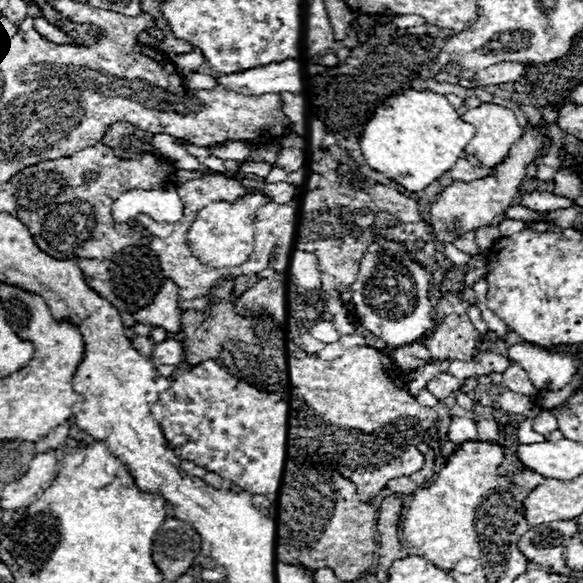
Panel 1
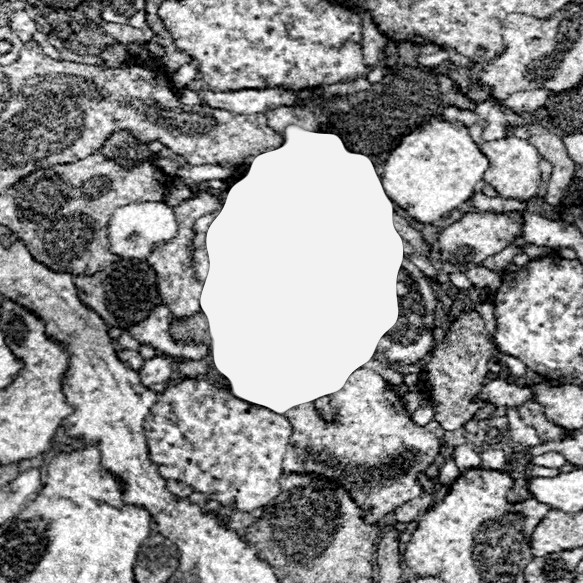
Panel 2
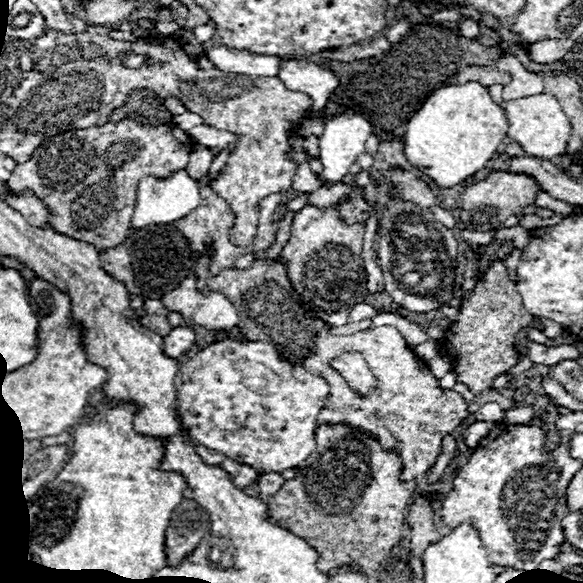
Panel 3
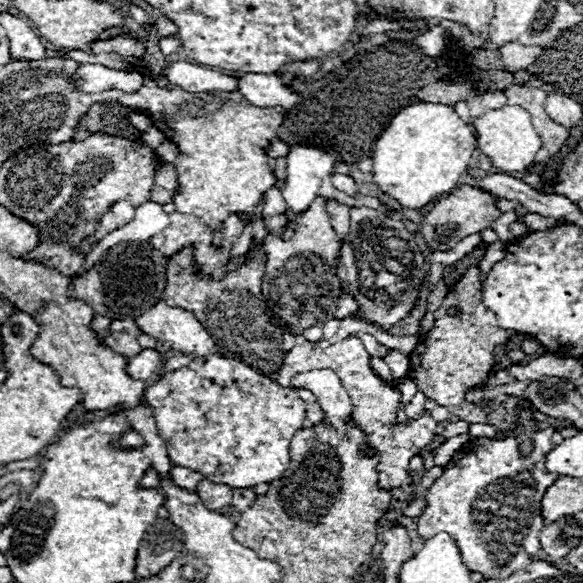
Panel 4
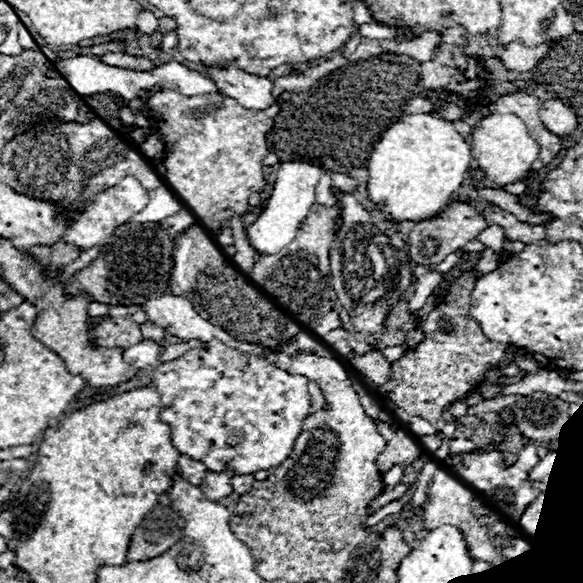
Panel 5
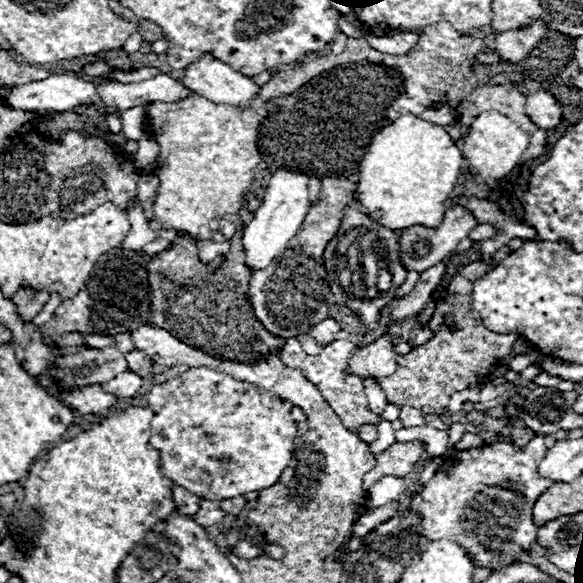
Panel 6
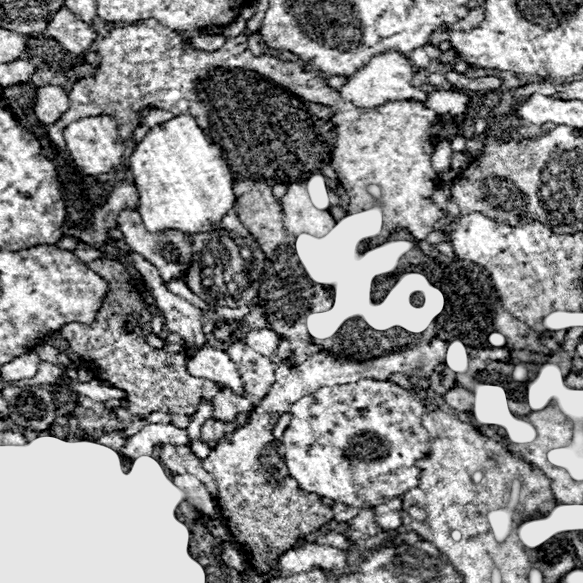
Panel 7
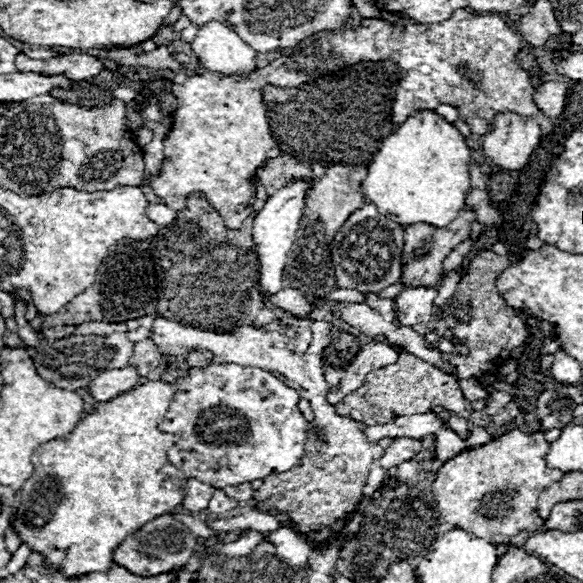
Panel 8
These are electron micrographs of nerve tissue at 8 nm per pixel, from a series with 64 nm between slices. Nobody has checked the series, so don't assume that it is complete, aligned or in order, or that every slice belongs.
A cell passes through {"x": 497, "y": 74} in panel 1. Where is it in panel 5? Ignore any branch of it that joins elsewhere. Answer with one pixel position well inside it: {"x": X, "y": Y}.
{"x": 517, "y": 58}

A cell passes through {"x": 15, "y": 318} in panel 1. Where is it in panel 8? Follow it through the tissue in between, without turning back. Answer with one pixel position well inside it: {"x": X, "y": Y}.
{"x": 31, "y": 411}

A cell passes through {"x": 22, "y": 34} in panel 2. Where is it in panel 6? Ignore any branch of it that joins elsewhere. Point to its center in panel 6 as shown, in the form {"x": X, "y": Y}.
{"x": 13, "y": 73}

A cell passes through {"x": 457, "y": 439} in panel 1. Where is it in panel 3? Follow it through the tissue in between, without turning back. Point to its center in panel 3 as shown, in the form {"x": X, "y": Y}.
{"x": 493, "y": 413}

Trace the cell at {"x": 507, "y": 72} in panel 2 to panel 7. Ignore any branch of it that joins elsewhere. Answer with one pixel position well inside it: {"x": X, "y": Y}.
{"x": 84, "y": 8}

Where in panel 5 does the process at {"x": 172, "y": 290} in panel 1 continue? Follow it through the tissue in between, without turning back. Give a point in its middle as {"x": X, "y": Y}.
{"x": 305, "y": 523}

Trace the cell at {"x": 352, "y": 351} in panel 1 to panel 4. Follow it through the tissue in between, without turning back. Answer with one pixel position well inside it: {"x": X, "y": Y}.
{"x": 374, "y": 408}

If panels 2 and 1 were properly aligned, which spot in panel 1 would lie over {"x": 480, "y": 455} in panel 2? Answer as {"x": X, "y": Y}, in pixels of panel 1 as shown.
{"x": 473, "y": 426}

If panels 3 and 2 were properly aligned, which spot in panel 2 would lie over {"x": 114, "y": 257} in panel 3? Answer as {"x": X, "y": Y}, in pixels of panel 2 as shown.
{"x": 88, "y": 290}

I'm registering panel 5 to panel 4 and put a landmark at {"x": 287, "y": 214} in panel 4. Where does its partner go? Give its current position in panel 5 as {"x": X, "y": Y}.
{"x": 278, "y": 220}

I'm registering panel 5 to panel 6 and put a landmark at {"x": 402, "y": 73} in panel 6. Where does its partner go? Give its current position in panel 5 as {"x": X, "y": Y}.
{"x": 414, "y": 72}

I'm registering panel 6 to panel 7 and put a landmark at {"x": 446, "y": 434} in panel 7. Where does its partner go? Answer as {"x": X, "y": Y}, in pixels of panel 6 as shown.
{"x": 133, "y": 423}

